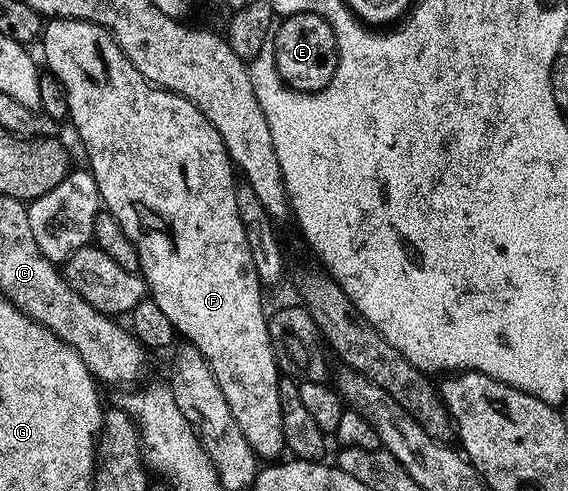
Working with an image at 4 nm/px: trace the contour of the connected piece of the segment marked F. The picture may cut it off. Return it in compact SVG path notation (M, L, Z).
M69 17L50 19L45 22L40 34L40 46L42 53L46 56L46 65L54 72L56 80L62 84L66 92L66 105L70 108L70 117L74 120L74 129L82 140L82 149L90 160L88 172L96 179L98 196L101 204L114 216L116 224L122 228L122 233L134 244L138 252L138 265L140 276L146 283L149 296L168 315L168 323L172 323L175 334L185 339L189 344L195 345L209 361L210 369L214 373L216 383L220 391L224 391L224 399L228 399L228 407L240 423L240 431L244 431L244 439L248 439L248 447L252 447L255 457L259 459L278 459L283 456L286 444L284 443L284 431L282 430L282 416L280 415L280 391L278 390L278 378L280 370L270 342L270 327L268 324L268 309L262 306L262 292L264 286L262 280L256 275L256 263L252 263L252 251L248 247L248 235L244 235L244 223L240 219L240 211L236 207L236 195L234 194L236 180L236 168L230 160L224 139L212 127L212 123L196 108L188 99L180 95L170 93L167 89L160 89L157 85L150 84L140 71L124 55L122 48L118 46L108 30L94 25L90 21L72 21Z

